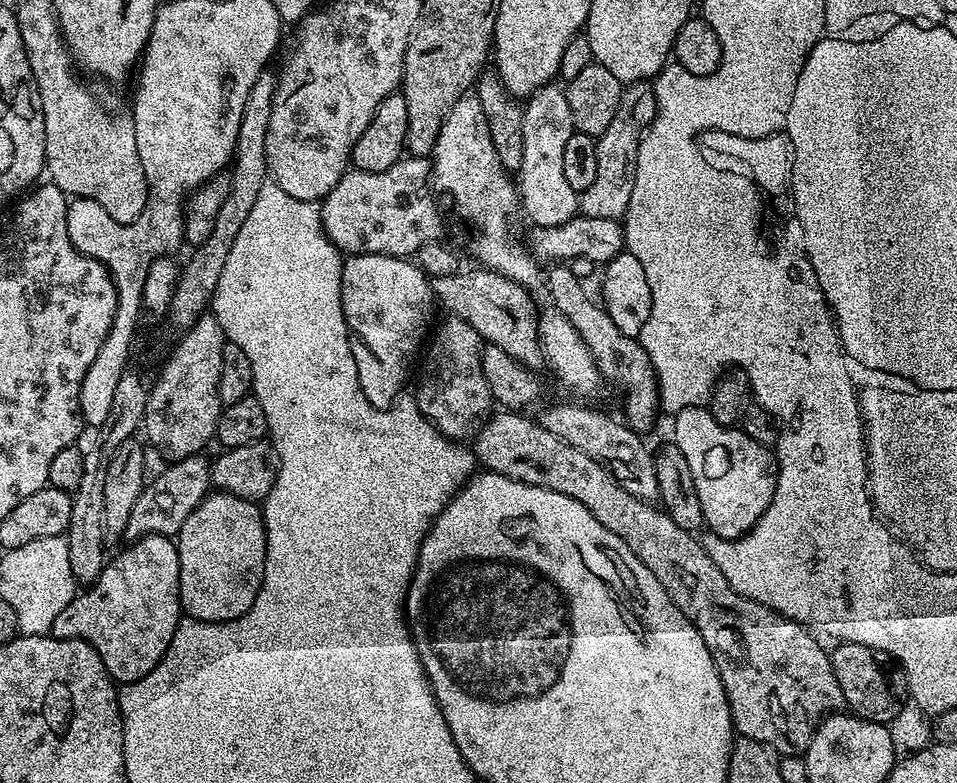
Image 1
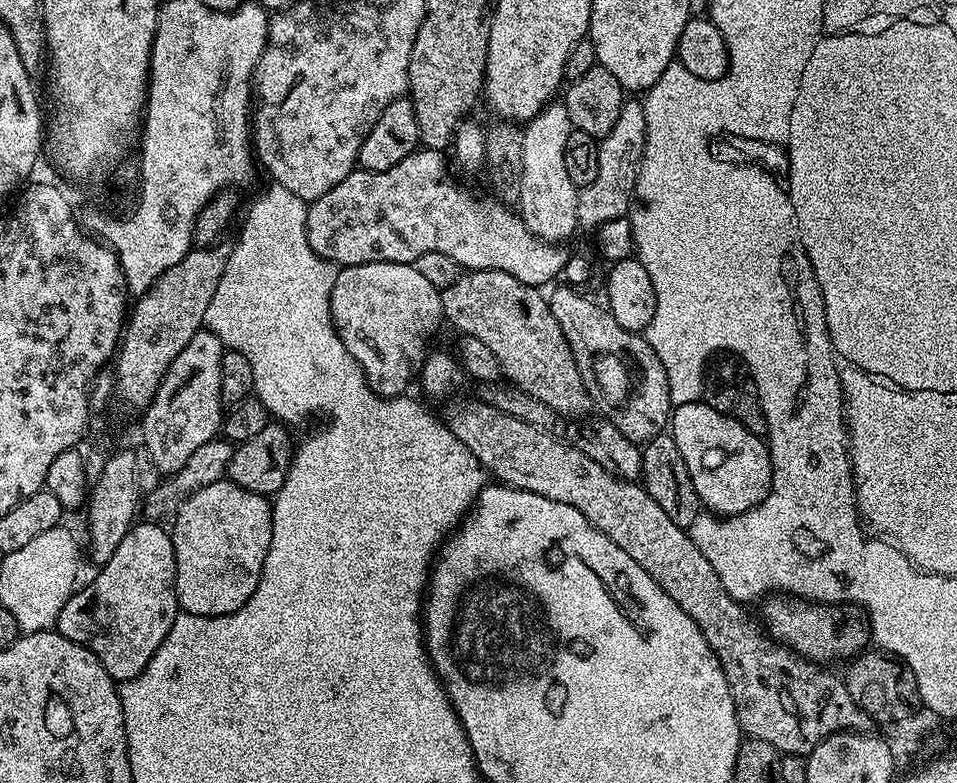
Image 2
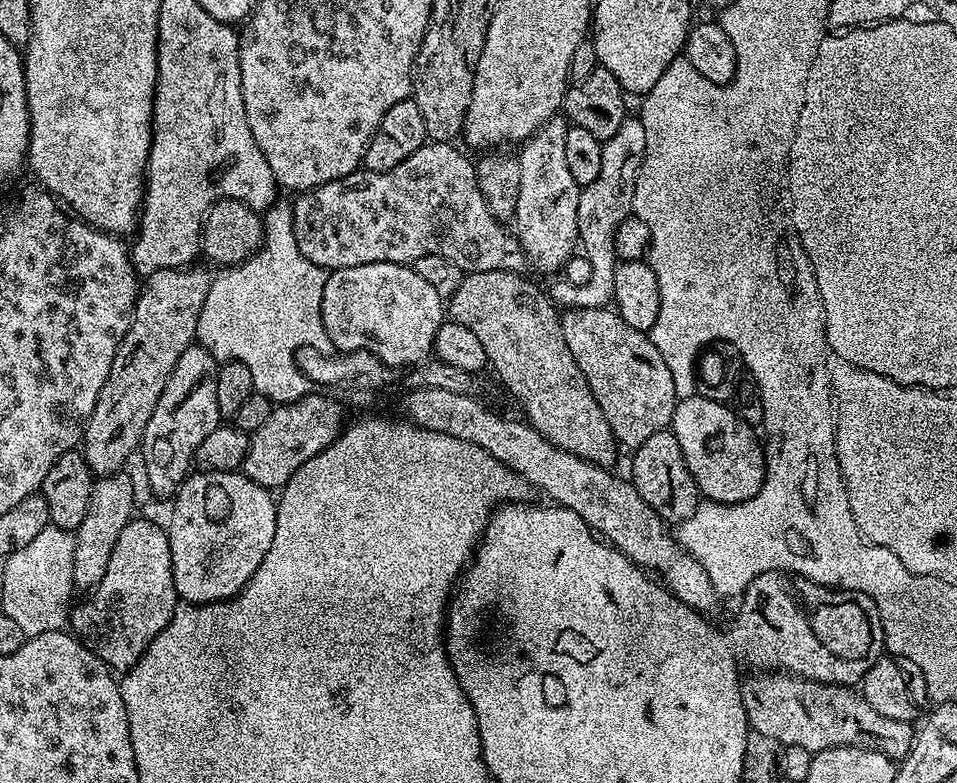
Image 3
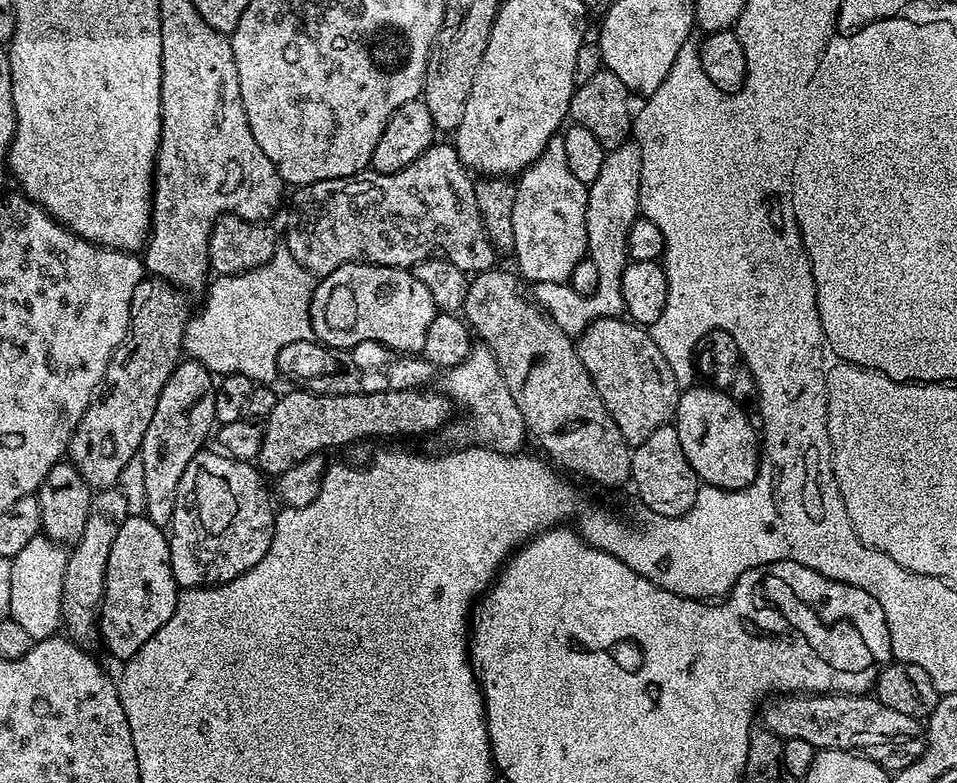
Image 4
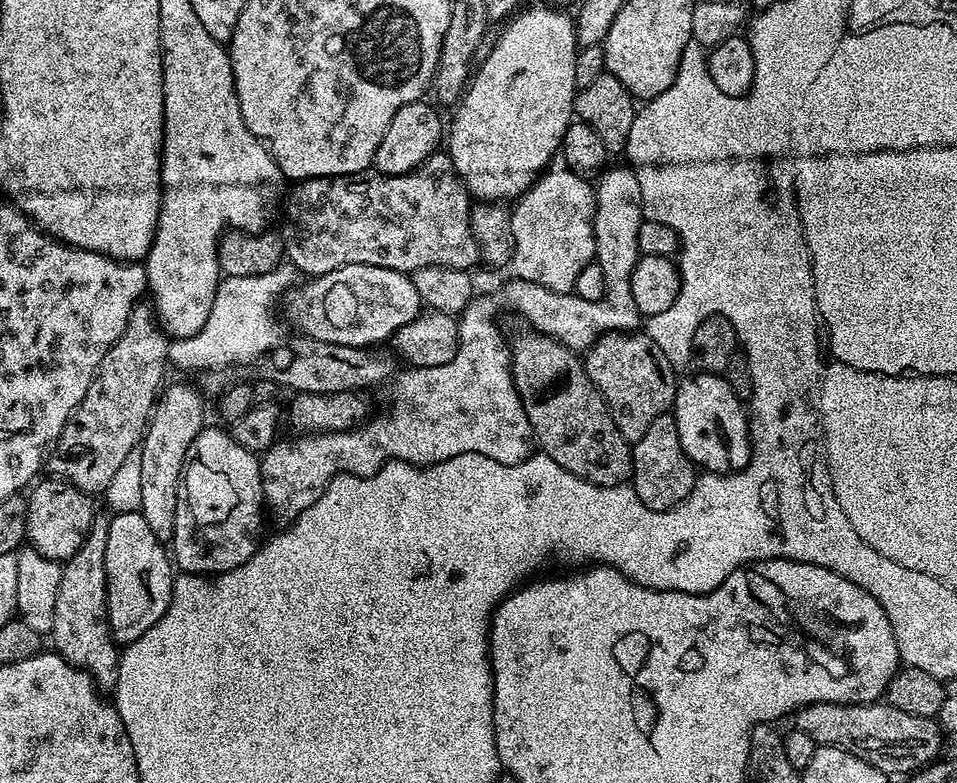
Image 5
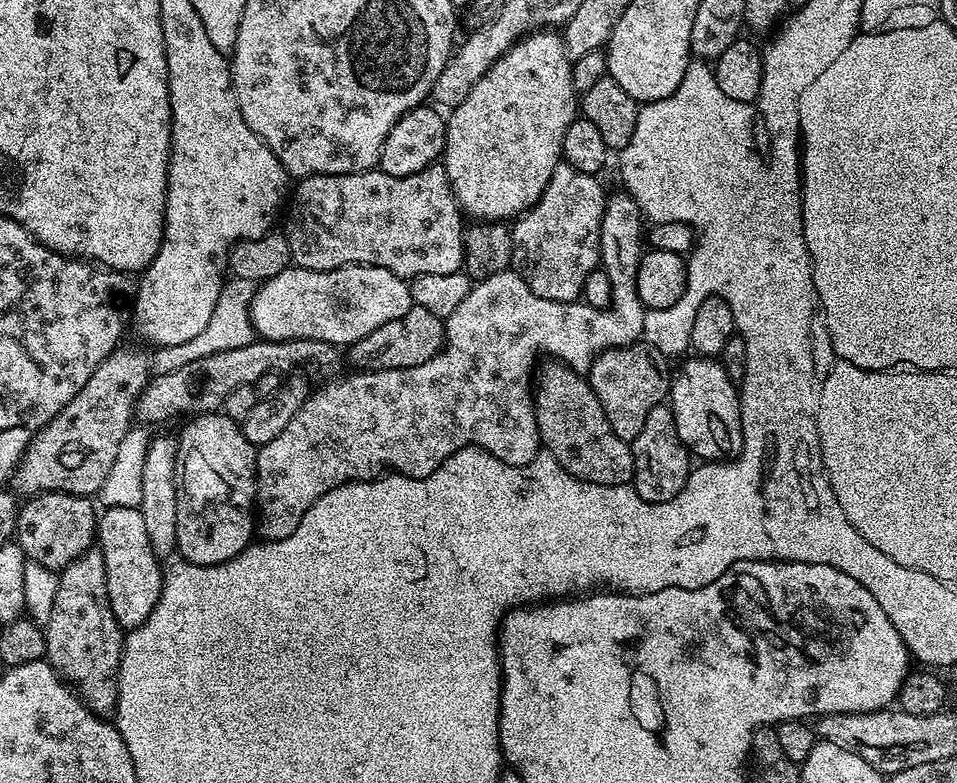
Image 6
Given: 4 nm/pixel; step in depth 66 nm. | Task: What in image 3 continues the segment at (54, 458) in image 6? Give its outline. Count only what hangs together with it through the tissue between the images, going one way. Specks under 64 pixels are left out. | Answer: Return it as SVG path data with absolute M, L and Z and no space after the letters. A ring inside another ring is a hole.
M196 267L157 268L149 271L145 275L148 277L145 280L143 277L139 285L132 321L120 340L110 374L84 426L82 451L93 477L109 476L111 472L121 471L126 458L130 458L130 454L141 447L146 422L150 422L150 414L154 414L154 406L158 406L158 398L162 398L162 390L166 390L166 378L170 378L170 370L174 370L178 358L182 358L182 350L189 348L196 340L198 314L202 314L202 305L206 303L206 294L210 294L213 278L211 271Z

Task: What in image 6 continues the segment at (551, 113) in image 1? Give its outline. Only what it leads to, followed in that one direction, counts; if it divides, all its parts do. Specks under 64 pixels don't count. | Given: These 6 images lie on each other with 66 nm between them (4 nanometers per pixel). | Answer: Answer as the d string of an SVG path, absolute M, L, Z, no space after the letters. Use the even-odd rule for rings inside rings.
M561 162L554 170L546 190L542 190L542 198L538 198L536 205L511 225L515 271L524 279L525 289L538 298L554 302L579 301L584 295L586 278L590 278L595 268L601 267L600 235L606 191L598 181L596 176L582 174L582 170L574 170L574 166Z

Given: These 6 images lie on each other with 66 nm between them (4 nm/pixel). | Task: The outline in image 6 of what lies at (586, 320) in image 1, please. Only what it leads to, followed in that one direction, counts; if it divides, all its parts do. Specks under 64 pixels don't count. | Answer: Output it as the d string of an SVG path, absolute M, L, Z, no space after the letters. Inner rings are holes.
M647 342L604 351L592 364L588 381L602 402L603 412L618 438L631 443L638 436L646 417L655 405L663 403L671 391L668 358Z

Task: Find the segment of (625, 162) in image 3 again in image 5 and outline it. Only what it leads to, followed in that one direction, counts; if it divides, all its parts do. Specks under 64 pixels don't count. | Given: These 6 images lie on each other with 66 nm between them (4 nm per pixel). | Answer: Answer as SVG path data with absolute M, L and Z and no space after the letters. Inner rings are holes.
M631 166L623 167L609 167L600 173L594 184L595 263L600 264L602 274L606 274L602 299L598 302L586 302L586 298L578 298L575 294L561 294L545 288L526 290L524 281L519 278L512 278L504 288L506 307L513 308L522 319L529 320L532 323L529 325L535 331L554 337L562 346L577 354L586 353L607 332L635 333L642 324L638 306L634 306L634 290L630 290L630 278L641 257L638 250L638 226L642 226L646 217L642 186L638 186L636 169Z

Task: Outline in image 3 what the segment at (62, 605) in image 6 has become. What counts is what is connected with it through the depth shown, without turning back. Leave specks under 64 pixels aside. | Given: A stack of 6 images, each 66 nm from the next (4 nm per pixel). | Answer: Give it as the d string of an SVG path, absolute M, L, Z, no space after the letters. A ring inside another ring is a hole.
M124 471L111 472L109 476L93 479L90 490L90 506L86 506L86 518L74 529L73 542L73 582L77 589L91 590L98 582L102 582L102 574L106 574L106 566L110 566L110 554L114 554L114 542L118 542L118 534L126 530L126 526L134 519L138 506L134 502L134 486Z

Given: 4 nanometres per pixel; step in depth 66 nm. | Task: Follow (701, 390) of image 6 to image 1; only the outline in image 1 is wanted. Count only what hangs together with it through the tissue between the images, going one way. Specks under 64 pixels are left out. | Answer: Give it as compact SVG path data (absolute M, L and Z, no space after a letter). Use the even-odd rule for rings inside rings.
M697 406L675 413L672 424L671 439L682 450L682 458L686 458L686 466L690 466L690 478L694 478L694 490L698 494L698 502L702 502L704 522L713 537L721 540L738 540L749 532L762 518L762 514L770 506L776 489L776 458L773 449L766 444L754 442L747 431L739 427L727 428L719 424L707 407Z

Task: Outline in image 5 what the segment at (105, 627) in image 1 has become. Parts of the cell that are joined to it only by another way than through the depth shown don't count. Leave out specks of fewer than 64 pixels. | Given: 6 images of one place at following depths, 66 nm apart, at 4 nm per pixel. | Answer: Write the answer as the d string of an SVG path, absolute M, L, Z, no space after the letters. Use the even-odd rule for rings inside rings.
M117 511L115 515L108 521L106 534L108 625L117 645L123 646L142 638L166 614L172 597L174 564L169 549L154 538L154 530L140 511Z

